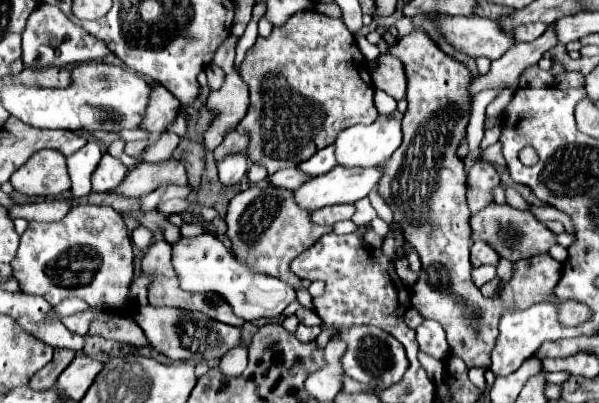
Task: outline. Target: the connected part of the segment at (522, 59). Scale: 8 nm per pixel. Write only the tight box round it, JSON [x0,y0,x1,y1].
[469,25,557,97]

